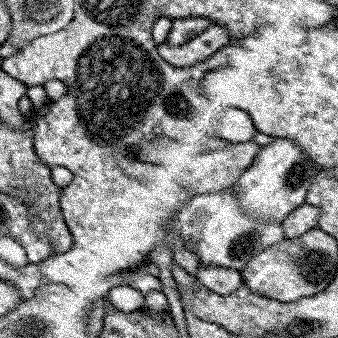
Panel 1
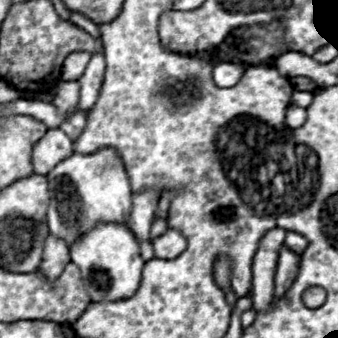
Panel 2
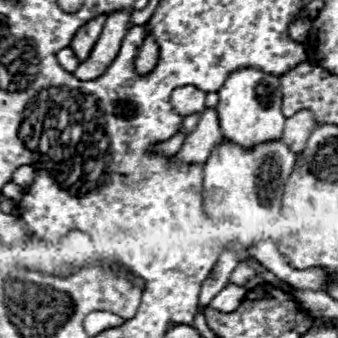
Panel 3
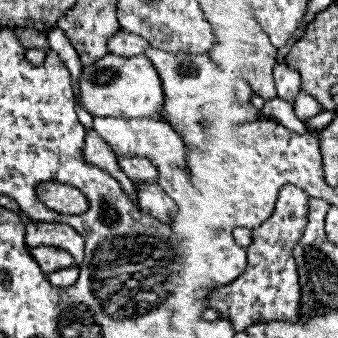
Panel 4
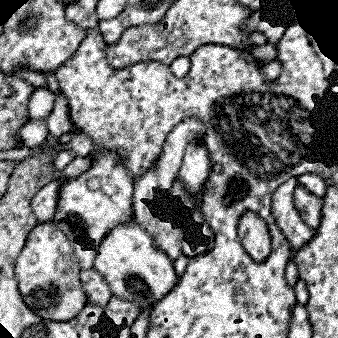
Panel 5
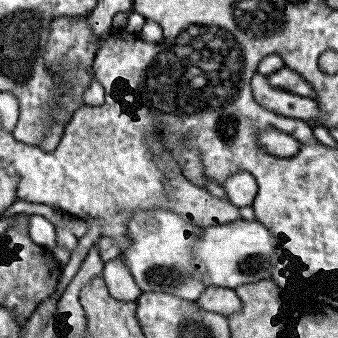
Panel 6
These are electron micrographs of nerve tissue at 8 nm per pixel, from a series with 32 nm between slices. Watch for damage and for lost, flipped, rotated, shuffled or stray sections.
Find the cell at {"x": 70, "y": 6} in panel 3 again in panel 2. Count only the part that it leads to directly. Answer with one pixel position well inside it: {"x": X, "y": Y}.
{"x": 311, "y": 296}

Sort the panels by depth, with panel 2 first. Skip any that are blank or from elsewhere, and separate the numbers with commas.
2, 3, 6, 1, 5, 4

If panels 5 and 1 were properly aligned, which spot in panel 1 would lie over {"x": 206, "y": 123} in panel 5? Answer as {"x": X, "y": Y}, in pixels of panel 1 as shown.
{"x": 115, "y": 144}

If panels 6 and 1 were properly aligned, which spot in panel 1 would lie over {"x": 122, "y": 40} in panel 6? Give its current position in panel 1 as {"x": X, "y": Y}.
{"x": 41, "y": 117}

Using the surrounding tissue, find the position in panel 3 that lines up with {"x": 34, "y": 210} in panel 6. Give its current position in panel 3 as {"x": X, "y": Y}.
{"x": 205, "y": 306}

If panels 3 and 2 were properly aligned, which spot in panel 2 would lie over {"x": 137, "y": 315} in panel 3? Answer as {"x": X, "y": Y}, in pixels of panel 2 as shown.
{"x": 155, "y": 17}

